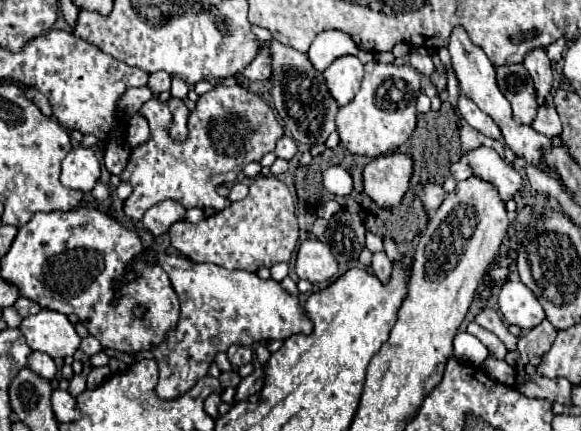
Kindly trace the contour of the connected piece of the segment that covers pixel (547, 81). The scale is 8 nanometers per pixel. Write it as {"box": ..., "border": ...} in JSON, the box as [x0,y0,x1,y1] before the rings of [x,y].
{"box":[523,50,553,104],"border":[[[529,50],[527,58],[523,58],[523,66],[529,70],[529,74],[535,82],[539,104],[543,104],[549,90],[551,90],[551,82],[553,82],[551,62],[549,62],[545,50]]]}

